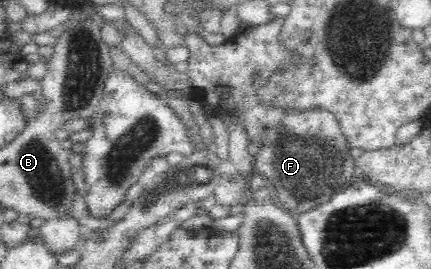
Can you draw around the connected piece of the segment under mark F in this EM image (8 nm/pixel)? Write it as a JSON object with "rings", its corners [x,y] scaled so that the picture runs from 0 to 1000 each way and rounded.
{"rings":[[[636,71],[631,86],[603,89],[585,115],[543,126],[534,145],[510,167],[478,164],[459,130],[443,123],[427,134],[439,178],[436,253],[429,271],[443,323],[478,331],[478,375],[497,398],[501,428],[515,457],[527,457],[522,435],[529,424],[557,424],[566,439],[566,461],[580,491],[582,520],[599,524],[603,554],[592,580],[587,628],[599,636],[622,680],[638,699],[650,758],[680,796],[705,792],[729,777],[735,762],[763,743],[763,732],[784,703],[812,680],[831,651],[821,628],[824,591],[812,576],[812,550],[803,535],[803,513],[794,506],[782,442],[773,420],[729,405],[705,420],[661,420],[647,405],[610,398],[596,383],[594,327],[638,260],[654,230],[687,230],[682,204],[652,182],[643,167],[643,145],[652,112],[654,71]]]}

